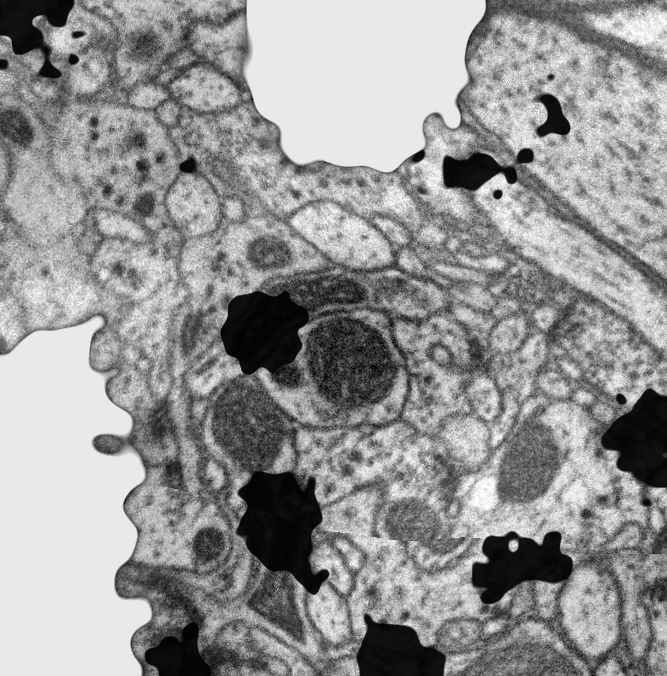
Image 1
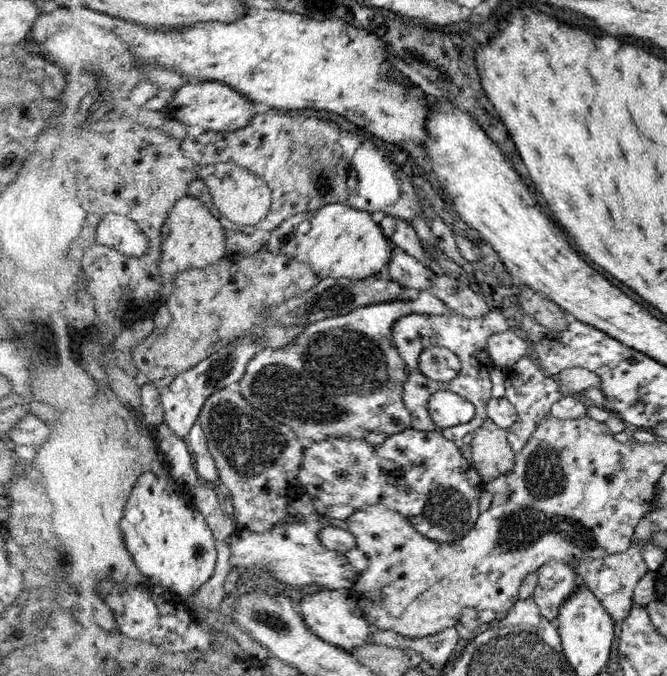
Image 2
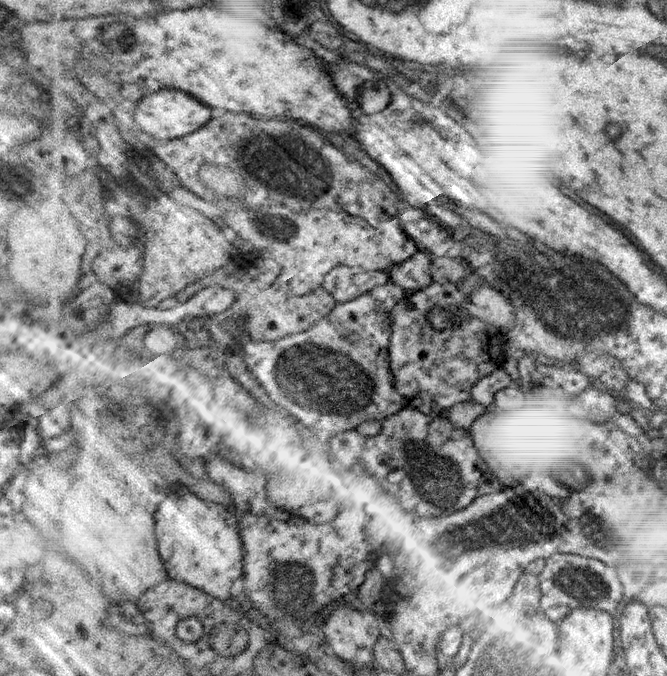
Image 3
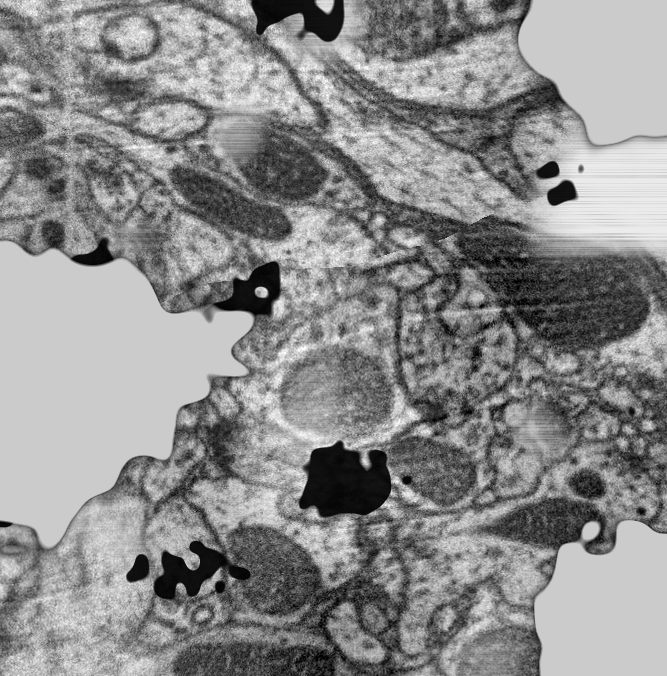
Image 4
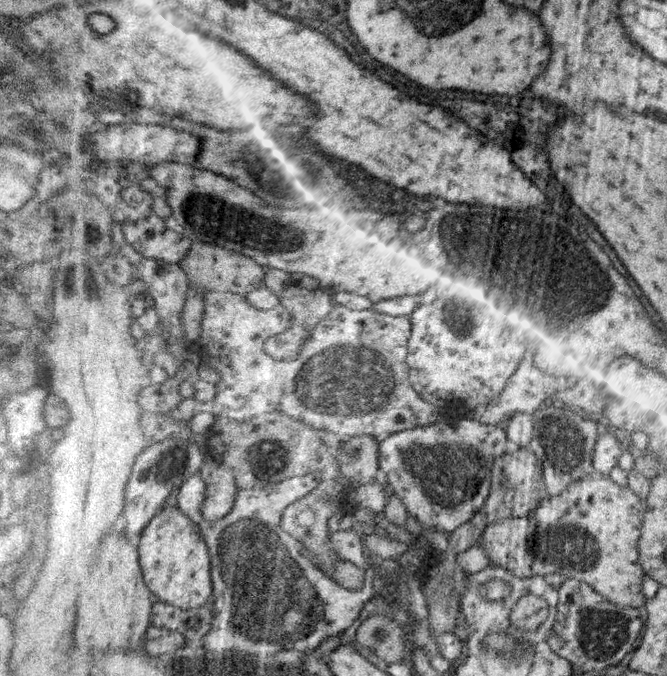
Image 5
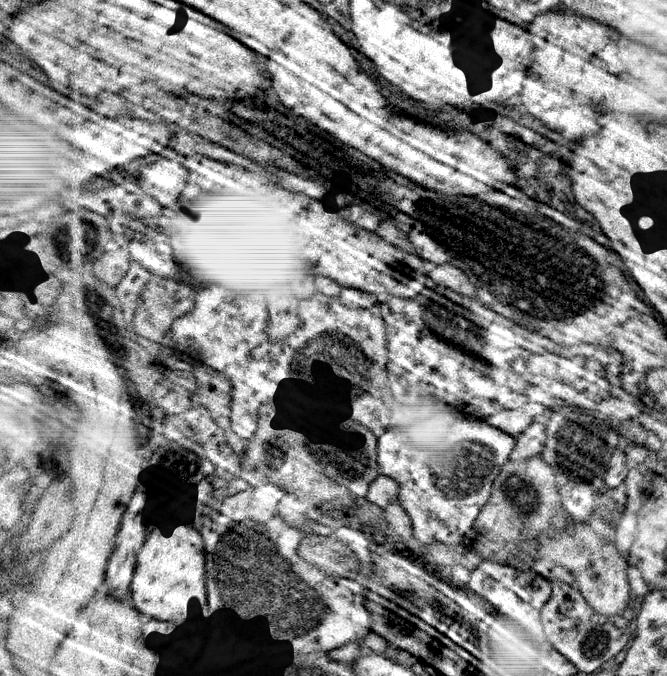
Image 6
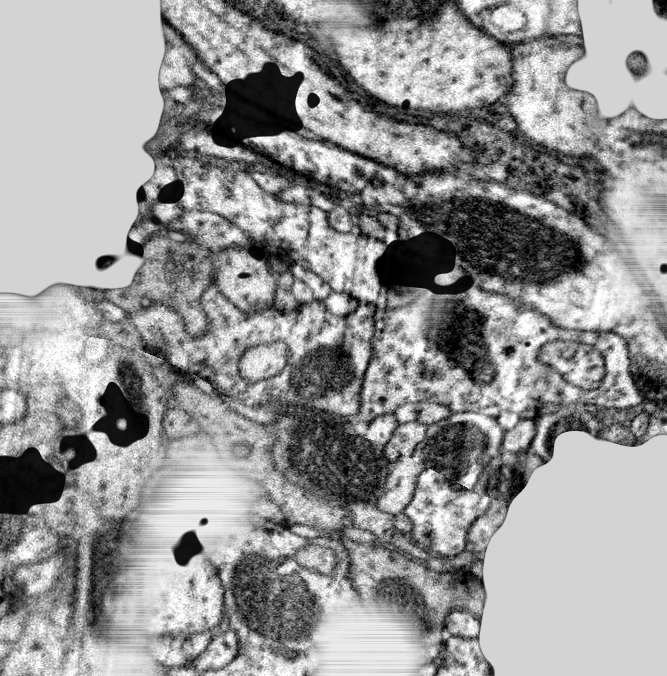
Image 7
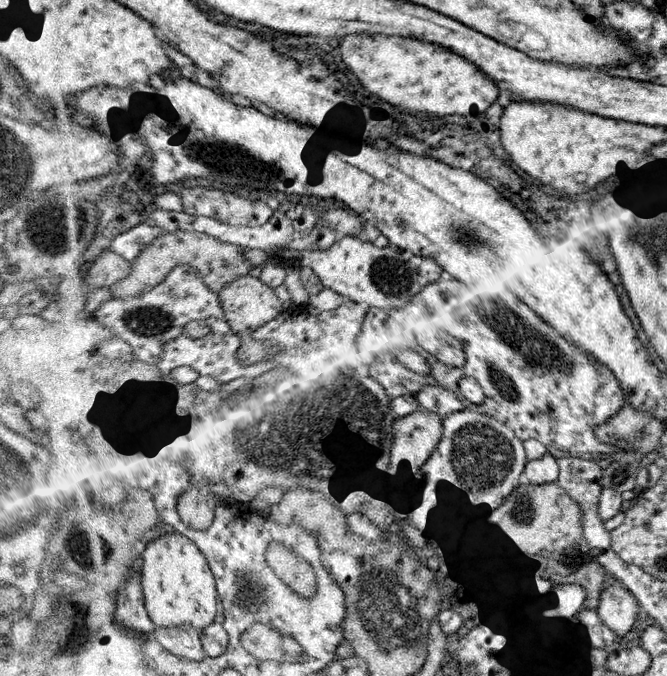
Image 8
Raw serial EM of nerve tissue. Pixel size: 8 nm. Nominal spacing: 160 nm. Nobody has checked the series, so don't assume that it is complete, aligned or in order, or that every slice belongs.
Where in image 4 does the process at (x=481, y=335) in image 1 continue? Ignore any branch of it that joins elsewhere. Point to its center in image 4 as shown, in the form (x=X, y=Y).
(x=337, y=388)

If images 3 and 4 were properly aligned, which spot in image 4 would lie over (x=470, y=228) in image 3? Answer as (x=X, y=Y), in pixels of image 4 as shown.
(x=478, y=232)

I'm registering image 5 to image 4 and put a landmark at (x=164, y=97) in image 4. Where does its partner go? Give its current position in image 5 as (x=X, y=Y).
(x=173, y=112)

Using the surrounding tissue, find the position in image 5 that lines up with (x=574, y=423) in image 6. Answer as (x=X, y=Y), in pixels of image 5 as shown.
(x=565, y=427)

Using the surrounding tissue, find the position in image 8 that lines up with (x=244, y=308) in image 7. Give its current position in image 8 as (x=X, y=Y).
(x=246, y=312)

